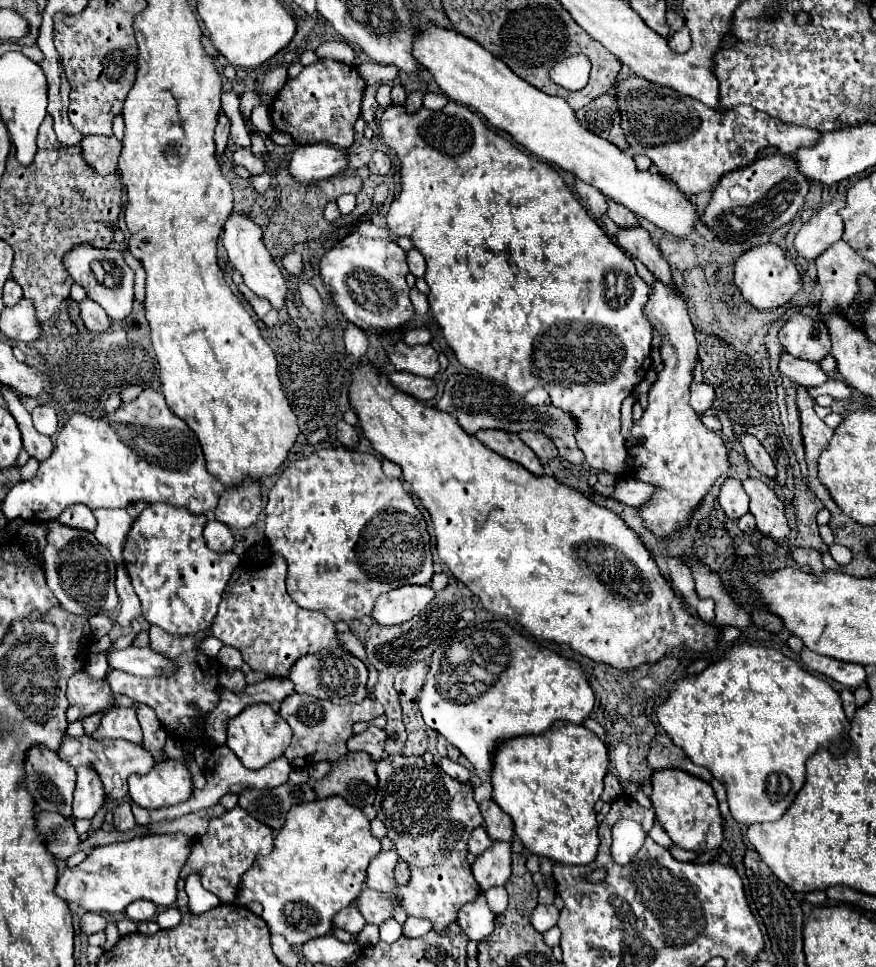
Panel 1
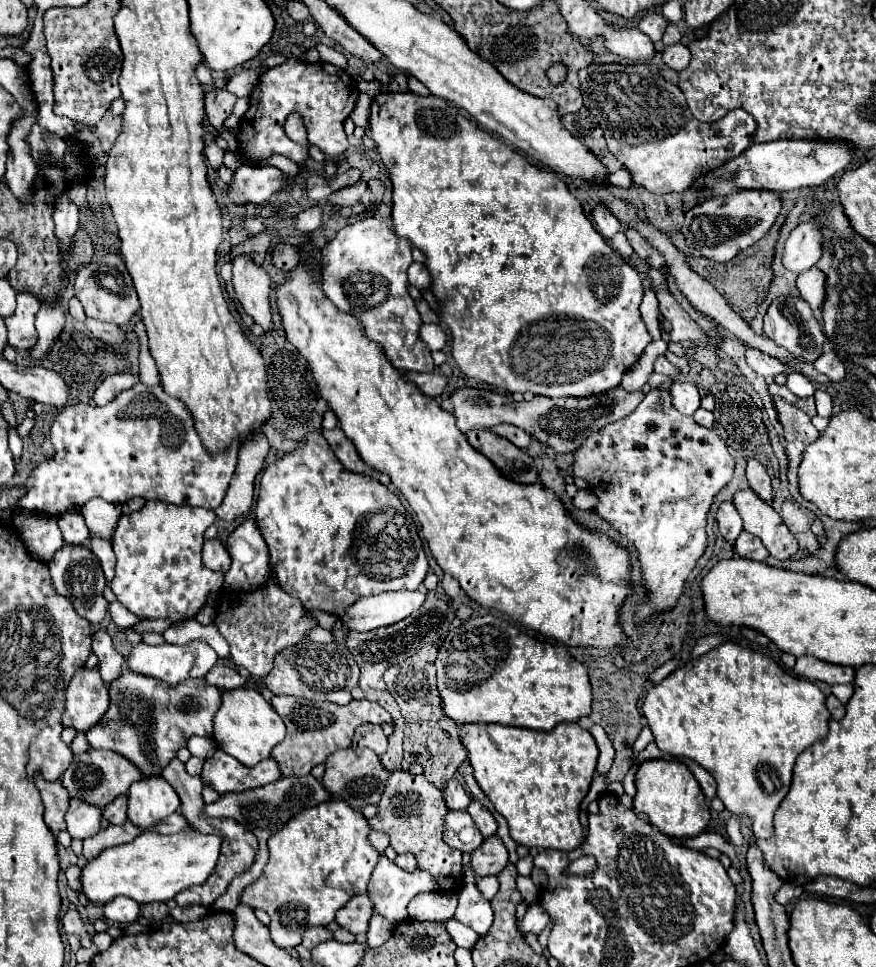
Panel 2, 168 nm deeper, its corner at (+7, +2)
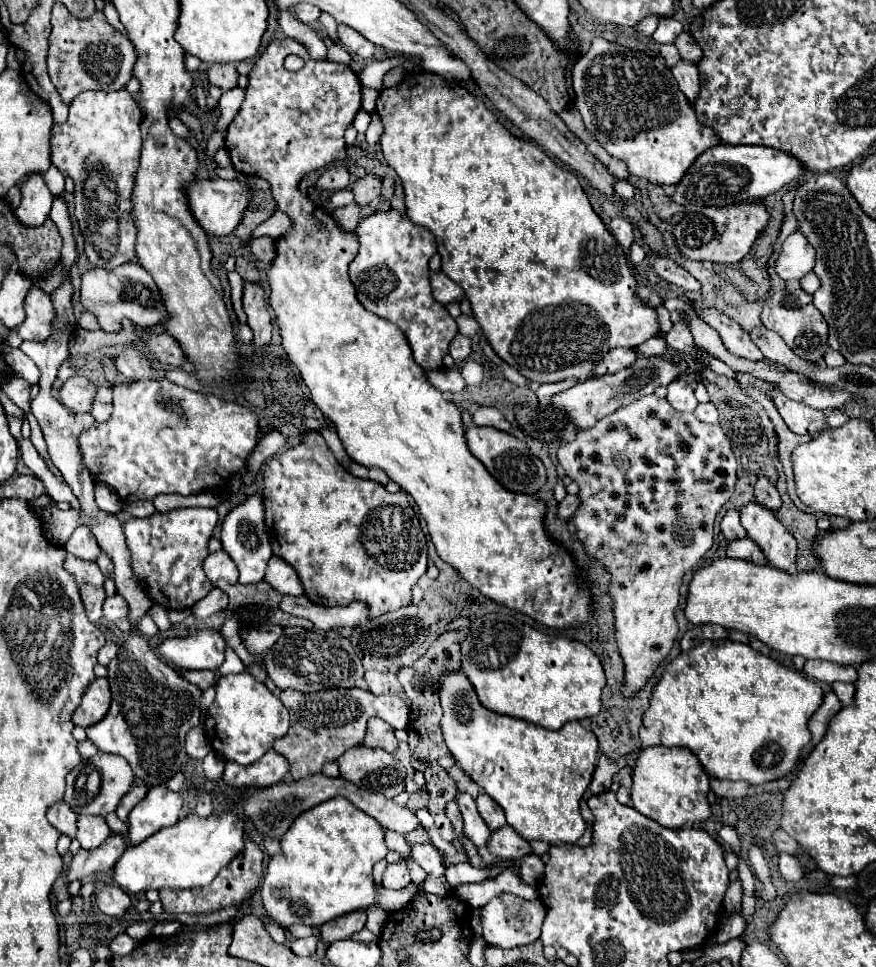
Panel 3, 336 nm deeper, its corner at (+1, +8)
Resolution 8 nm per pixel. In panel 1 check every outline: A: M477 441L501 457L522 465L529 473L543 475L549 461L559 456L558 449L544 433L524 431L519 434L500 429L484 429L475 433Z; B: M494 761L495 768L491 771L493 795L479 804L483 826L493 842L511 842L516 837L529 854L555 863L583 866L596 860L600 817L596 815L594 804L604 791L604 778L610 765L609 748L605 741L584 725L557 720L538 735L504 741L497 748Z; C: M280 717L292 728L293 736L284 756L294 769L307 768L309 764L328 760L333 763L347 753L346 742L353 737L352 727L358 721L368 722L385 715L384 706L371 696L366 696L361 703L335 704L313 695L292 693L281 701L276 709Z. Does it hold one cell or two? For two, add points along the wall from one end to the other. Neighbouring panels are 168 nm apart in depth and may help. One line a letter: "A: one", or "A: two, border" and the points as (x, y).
A: two, border (519, 434), (519, 438), (544, 466)
B: two, border (491, 799), (511, 819), (513, 832), (516, 836)
C: one

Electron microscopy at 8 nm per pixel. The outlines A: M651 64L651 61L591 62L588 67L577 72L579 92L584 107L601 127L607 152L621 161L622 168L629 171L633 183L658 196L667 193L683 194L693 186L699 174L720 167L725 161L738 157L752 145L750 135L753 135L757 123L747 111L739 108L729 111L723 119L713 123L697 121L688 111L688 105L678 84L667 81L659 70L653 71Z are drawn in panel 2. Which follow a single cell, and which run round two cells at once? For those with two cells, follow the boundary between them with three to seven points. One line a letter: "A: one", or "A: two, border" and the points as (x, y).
A: one

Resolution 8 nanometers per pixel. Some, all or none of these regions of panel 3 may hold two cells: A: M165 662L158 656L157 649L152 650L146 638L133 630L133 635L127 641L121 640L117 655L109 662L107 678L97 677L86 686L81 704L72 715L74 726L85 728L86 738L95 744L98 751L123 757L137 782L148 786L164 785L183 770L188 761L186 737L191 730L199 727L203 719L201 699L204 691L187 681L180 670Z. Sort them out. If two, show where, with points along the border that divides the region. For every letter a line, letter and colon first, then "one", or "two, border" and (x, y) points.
A: two, border (106, 678), (111, 693), (109, 706), (101, 720), (85, 728)

